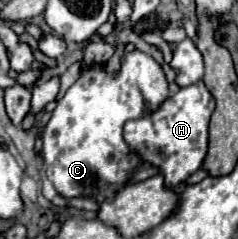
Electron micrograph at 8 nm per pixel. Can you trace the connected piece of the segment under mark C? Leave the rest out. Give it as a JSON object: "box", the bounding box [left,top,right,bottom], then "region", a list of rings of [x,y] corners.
{"box":[43,51,167,203],"region":[[[141,51],[127,53],[121,71],[117,75],[107,75],[101,65],[91,65],[81,71],[81,77],[69,87],[65,97],[57,101],[55,111],[43,131],[43,161],[47,165],[45,175],[53,183],[55,191],[67,199],[71,197],[89,197],[97,203],[103,199],[113,199],[113,195],[127,183],[131,171],[141,165],[141,159],[129,151],[127,143],[123,141],[123,125],[129,119],[139,119],[145,111],[145,101],[151,103],[151,109],[159,107],[163,99],[167,99],[167,79],[159,63]]]}

